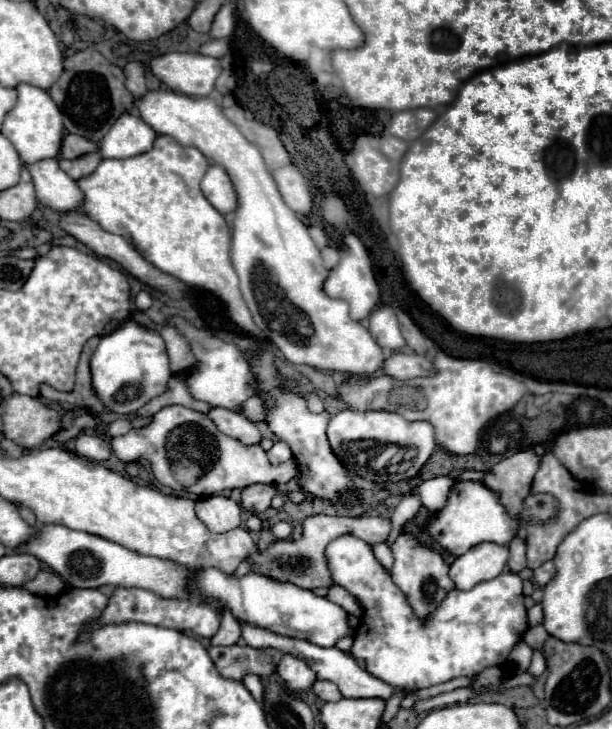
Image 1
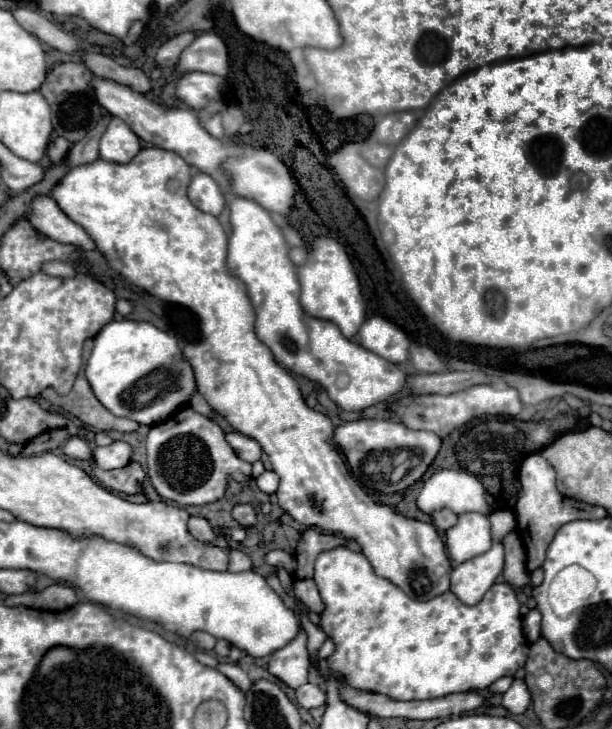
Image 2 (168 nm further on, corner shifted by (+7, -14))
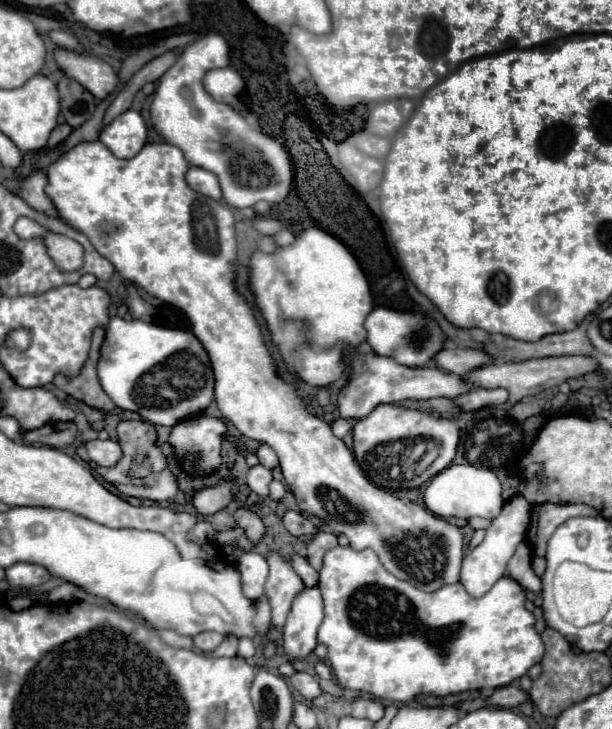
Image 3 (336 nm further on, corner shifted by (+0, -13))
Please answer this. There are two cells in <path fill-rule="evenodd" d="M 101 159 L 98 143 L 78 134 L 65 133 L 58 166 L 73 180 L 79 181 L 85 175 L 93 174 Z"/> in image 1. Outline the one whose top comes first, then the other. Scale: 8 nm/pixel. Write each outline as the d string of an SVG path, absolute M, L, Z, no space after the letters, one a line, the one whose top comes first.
M65 133L62 139L60 157L66 158L66 160L74 160L75 158L98 152L98 143L91 142L88 138L83 138L78 134Z
M100 152L87 154L74 160L58 157L58 166L73 180L79 181L79 179L85 178L85 175L93 174L93 171L101 163L101 159Z

